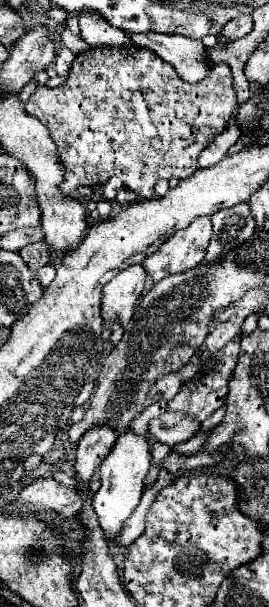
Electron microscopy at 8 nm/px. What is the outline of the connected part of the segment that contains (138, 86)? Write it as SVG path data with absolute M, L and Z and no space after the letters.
M104 46L78 54L62 86L38 86L26 102L26 112L50 130L58 158L64 164L62 194L72 196L78 186L102 186L112 176L118 176L124 186L134 190L140 198L154 198L154 184L160 178L184 180L198 170L198 154L224 130L234 106L236 94L232 90L232 72L228 64L214 64L208 78L200 84L184 84L160 56L146 48Z

